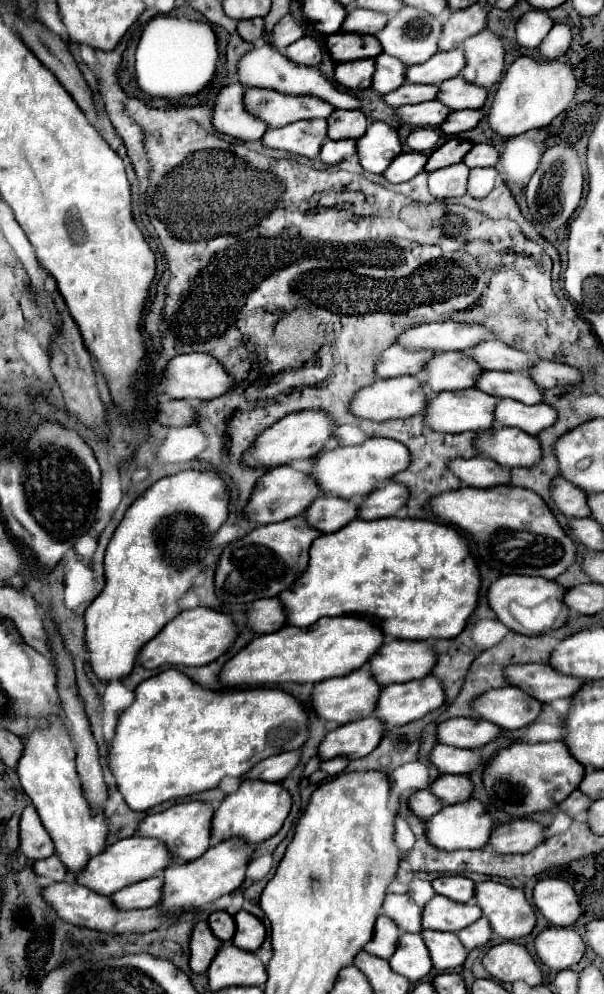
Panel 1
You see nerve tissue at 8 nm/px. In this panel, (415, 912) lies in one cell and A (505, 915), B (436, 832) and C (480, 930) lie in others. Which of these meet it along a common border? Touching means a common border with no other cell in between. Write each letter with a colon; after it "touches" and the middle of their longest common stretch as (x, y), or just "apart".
A: apart
B: apart
C: apart

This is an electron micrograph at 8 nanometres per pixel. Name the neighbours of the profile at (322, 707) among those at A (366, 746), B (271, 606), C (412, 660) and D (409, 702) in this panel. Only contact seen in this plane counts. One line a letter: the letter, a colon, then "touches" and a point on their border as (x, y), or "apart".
A: touches (353, 721)
B: apart
C: touches (372, 678)
D: touches (375, 701)

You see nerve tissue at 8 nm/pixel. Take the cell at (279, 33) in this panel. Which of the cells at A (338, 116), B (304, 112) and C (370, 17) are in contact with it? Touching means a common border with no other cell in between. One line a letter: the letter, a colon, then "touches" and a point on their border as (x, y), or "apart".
A: apart
B: apart
C: apart

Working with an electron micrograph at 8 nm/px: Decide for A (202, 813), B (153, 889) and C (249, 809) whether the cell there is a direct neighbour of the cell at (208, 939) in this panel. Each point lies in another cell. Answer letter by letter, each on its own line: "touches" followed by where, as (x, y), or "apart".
A: apart
B: apart
C: apart

